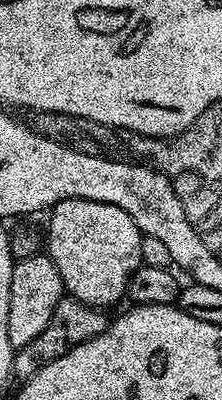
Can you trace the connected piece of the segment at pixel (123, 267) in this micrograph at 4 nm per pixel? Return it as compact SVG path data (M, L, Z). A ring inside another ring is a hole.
M81 198L62 200L48 216L46 253L62 276L65 291L82 304L101 308L123 299L130 276L142 264L142 235L134 220L114 204Z

